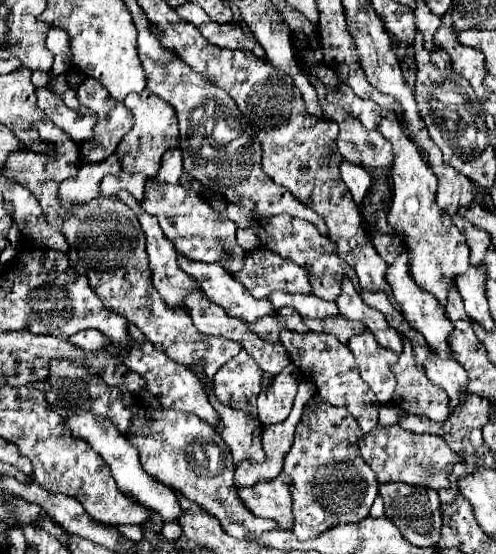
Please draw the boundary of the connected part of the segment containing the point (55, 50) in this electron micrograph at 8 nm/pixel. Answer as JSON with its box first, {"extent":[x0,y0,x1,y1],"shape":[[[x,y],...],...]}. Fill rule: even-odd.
{"extent":[46,28,70,74],"shape":[[[52,28],[52,30],[48,32],[46,46],[48,46],[48,48],[52,50],[52,54],[54,54],[52,72],[58,72],[58,74],[66,72],[66,70],[70,68],[70,66],[66,64],[68,50],[70,50],[70,46],[68,46],[68,34],[66,34],[64,30],[60,30],[60,28]]]}

